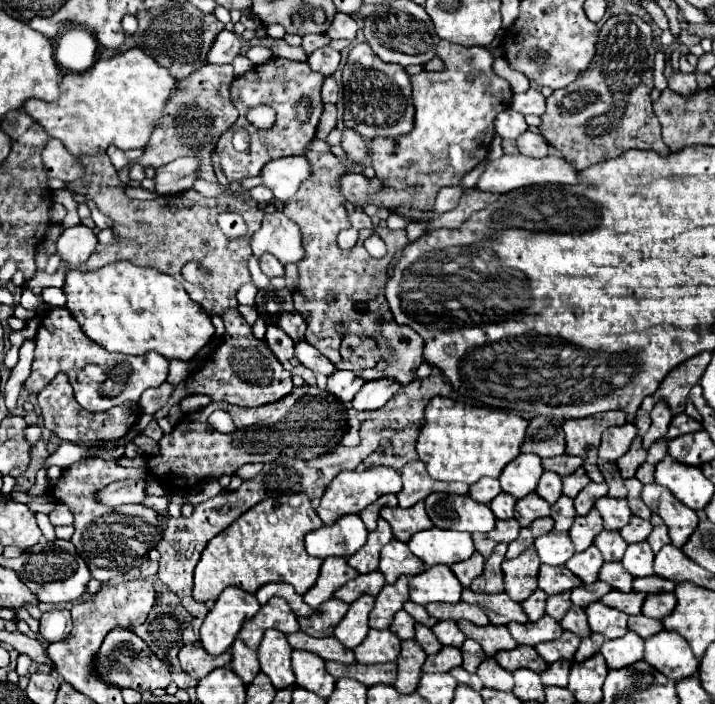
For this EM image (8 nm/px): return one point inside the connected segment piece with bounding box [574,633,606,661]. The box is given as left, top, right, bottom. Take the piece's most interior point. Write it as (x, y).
(590, 645)

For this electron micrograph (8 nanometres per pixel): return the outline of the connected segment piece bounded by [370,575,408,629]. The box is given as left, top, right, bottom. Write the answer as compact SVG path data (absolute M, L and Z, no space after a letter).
M402 575L402 577L398 577L396 583L386 585L376 595L376 605L370 613L370 627L372 629L388 629L394 613L400 611L406 601L408 601L408 577Z

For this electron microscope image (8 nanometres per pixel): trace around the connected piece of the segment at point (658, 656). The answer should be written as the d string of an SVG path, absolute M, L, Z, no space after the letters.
M666 629L646 639L644 661L674 681L690 677L698 671L698 659L684 637L678 637L676 631Z

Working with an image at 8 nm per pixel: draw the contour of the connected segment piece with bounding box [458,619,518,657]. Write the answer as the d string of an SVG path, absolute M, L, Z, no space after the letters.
M466 619L458 621L458 627L462 629L462 633L474 641L480 643L480 647L484 649L484 653L488 657L494 657L498 651L502 649L514 649L518 643L510 637L510 631L502 625L486 625L486 627L478 627Z

